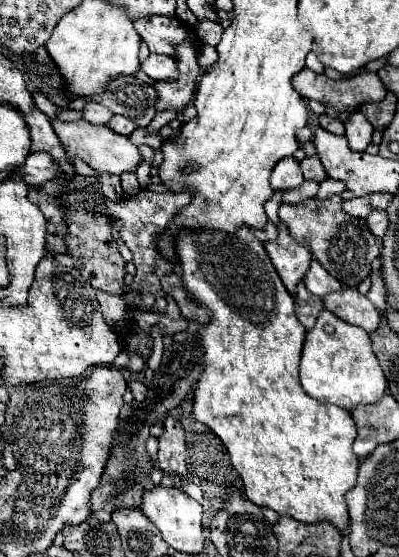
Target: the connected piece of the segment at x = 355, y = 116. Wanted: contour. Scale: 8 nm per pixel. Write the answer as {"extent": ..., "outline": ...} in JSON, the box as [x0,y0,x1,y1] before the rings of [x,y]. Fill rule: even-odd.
{"extent":[344,110,374,152],"outline":[[[354,110],[348,120],[344,122],[346,126],[346,138],[348,138],[348,146],[354,150],[354,152],[364,152],[366,146],[370,144],[370,138],[372,138],[372,132],[374,128],[368,124],[368,120],[362,116],[362,112]]]}

